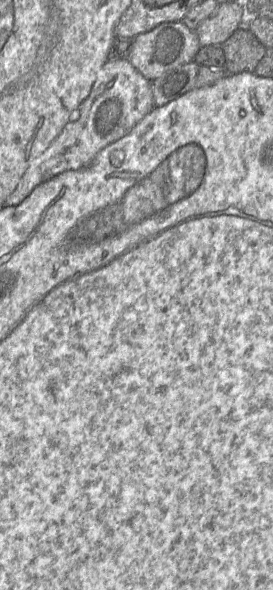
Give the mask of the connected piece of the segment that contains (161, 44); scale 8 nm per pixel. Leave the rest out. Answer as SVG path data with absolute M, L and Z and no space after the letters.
M182 21L167 22L132 39L126 58L145 78L152 81L175 67L194 61L200 48L195 30L189 29Z

